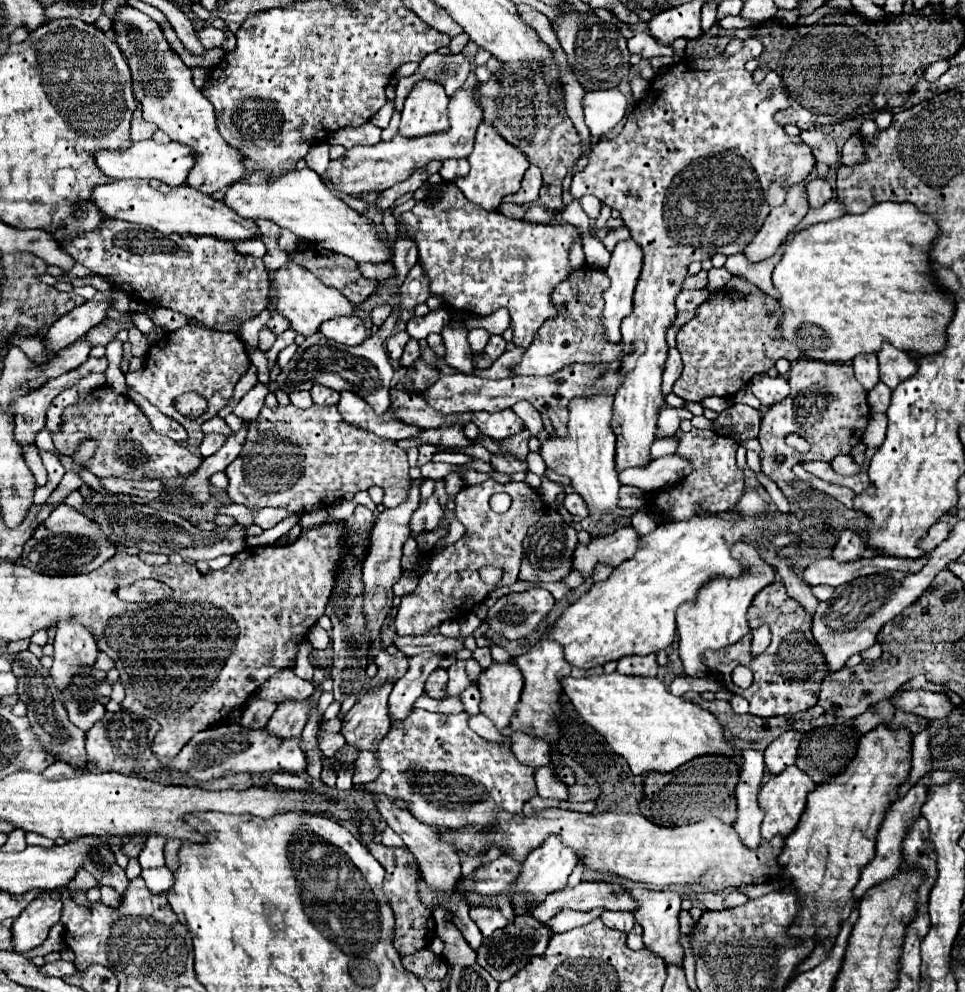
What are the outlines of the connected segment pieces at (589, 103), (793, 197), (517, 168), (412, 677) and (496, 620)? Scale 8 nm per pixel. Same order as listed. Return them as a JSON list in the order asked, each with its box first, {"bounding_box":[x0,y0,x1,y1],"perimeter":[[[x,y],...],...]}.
[{"bounding_box":[584,90,628,136],"perimeter":[[[596,90],[584,94],[584,116],[592,136],[610,132],[626,114],[628,100],[620,90]]]},{"bounding_box":[744,182,808,262],"perimeter":[[[798,182],[792,186],[786,194],[784,204],[776,206],[760,232],[754,236],[754,240],[746,246],[744,254],[752,262],[760,262],[770,258],[782,244],[782,240],[798,226],[798,222],[806,216],[808,212],[808,200],[806,200],[806,182]]]},{"bounding_box":[456,122,530,210],"perimeter":[[[482,122],[478,126],[476,144],[472,154],[468,156],[468,162],[470,172],[466,178],[458,178],[456,186],[464,192],[470,202],[482,206],[484,210],[496,210],[500,206],[502,196],[516,192],[520,188],[524,172],[530,166],[528,158],[524,158],[524,152],[516,150],[516,146],[512,146],[510,142],[504,142],[504,138],[500,138],[498,130],[490,122]]]},{"bounding_box":[390,652,444,720],"perimeter":[[[420,652],[416,656],[408,658],[408,670],[406,674],[394,682],[392,694],[390,694],[390,718],[394,720],[404,720],[410,710],[412,704],[416,702],[416,698],[424,692],[424,682],[430,676],[430,672],[434,668],[440,666],[440,662],[444,660],[442,654],[436,652]]]},{"bounding_box":[462,586,554,640],"perimeter":[[[534,586],[534,588],[524,590],[524,592],[512,592],[512,594],[506,594],[506,596],[498,598],[498,600],[494,602],[494,606],[490,606],[486,620],[478,620],[478,618],[472,618],[472,616],[470,616],[470,622],[468,622],[468,624],[462,624],[462,634],[468,636],[468,634],[472,634],[482,622],[488,622],[488,626],[490,626],[494,632],[498,632],[500,636],[504,636],[504,638],[508,638],[508,640],[520,640],[520,638],[526,638],[526,636],[530,636],[530,634],[536,632],[538,624],[546,618],[546,614],[552,610],[552,606],[554,606],[554,596],[552,596],[548,590],[540,588],[540,586]]]}]

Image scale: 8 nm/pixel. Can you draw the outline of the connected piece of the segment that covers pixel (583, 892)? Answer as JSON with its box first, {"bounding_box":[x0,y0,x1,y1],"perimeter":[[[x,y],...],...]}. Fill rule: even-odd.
{"bounding_box":[528,882,636,924],"perimeter":[[[580,882],[574,888],[556,890],[556,894],[548,894],[536,910],[528,910],[532,918],[546,924],[550,918],[554,918],[562,908],[588,912],[594,908],[606,908],[606,910],[634,910],[636,902],[630,898],[628,890],[620,888],[614,892],[606,882]]]}

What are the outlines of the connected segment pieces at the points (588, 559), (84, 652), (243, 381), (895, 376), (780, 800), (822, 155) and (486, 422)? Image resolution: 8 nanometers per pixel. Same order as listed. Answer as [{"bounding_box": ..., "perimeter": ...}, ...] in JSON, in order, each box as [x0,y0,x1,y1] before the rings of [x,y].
[{"bounding_box":[572,526,640,576],"perimeter":[[[620,526],[612,534],[592,540],[588,546],[578,544],[572,566],[574,570],[580,570],[582,576],[590,576],[596,562],[618,566],[636,554],[638,542],[640,534],[634,530],[634,526]]]},{"bounding_box":[52,620,98,692],"perimeter":[[[72,620],[58,622],[52,664],[52,676],[56,680],[58,690],[60,692],[66,690],[68,678],[76,674],[76,668],[80,664],[94,664],[96,654],[98,654],[96,640],[92,638],[92,632],[88,632],[86,626],[80,626],[80,622]]]},{"bounding_box":[220,366,258,419],"perimeter":[[[250,366],[250,370],[246,372],[246,376],[243,376],[238,383],[235,385],[234,394],[232,398],[228,402],[228,406],[224,408],[224,410],[220,410],[220,418],[224,419],[224,416],[228,416],[233,412],[234,406],[241,400],[241,398],[258,382],[258,378],[256,378],[256,368],[254,366]]]},{"bounding_box":[878,342,918,390],"perimeter":[[[890,342],[882,344],[878,352],[878,362],[880,362],[880,380],[892,390],[918,370],[916,360],[912,360],[908,352],[894,348]]]},{"bounding_box":[758,766,816,840],"perimeter":[[[790,766],[784,772],[772,776],[762,786],[762,790],[758,794],[758,804],[760,804],[762,812],[764,812],[762,838],[770,840],[776,834],[788,836],[796,828],[796,824],[798,824],[798,820],[800,820],[800,816],[802,816],[802,812],[806,808],[806,794],[810,794],[814,788],[816,788],[816,784],[812,782],[812,778],[808,774],[804,774],[804,770],[800,770],[798,766]]]},{"bounding_box":[800,130,840,170],"perimeter":[[[802,130],[800,138],[812,148],[812,154],[818,162],[830,166],[832,170],[836,168],[836,164],[840,166],[840,154],[838,154],[838,148],[830,136],[822,134],[820,130]]]},{"bounding_box":[472,410,524,440],"perimeter":[[[500,410],[500,412],[474,412],[472,422],[480,428],[480,432],[488,438],[502,440],[512,434],[518,434],[524,424],[512,410]]]}]

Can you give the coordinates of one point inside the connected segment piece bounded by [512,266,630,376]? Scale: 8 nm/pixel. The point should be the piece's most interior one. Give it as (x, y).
(575, 335)

